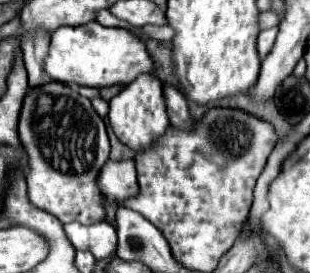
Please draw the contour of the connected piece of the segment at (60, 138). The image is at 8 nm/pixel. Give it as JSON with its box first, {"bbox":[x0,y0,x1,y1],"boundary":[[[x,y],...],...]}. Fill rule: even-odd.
{"bbox":[19,82,109,224],"boundary":[[[49,82],[39,88],[29,88],[21,118],[19,118],[19,138],[21,144],[27,150],[29,156],[29,172],[27,172],[27,194],[29,200],[59,218],[63,224],[67,222],[83,222],[83,224],[95,224],[99,220],[105,220],[105,200],[97,186],[97,176],[103,168],[103,164],[109,160],[109,138],[103,120],[93,110],[91,102],[83,98],[81,94],[73,92],[69,86],[59,82]]]}

